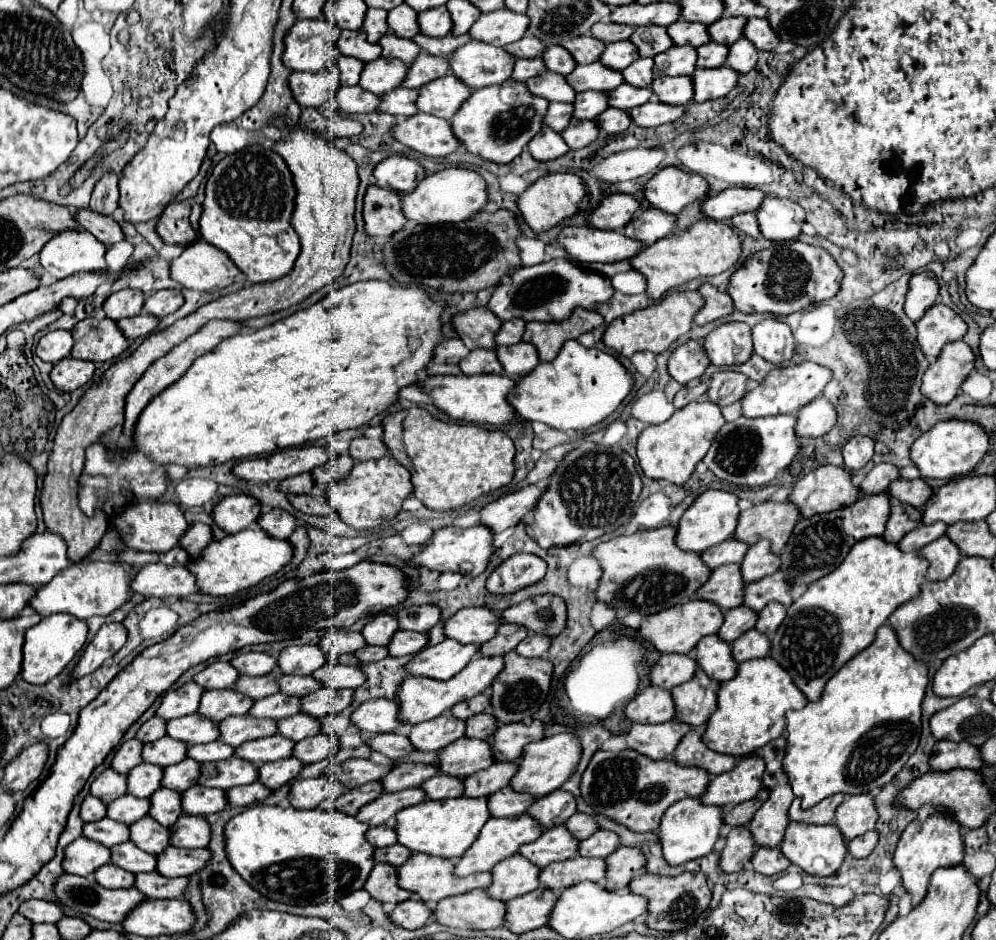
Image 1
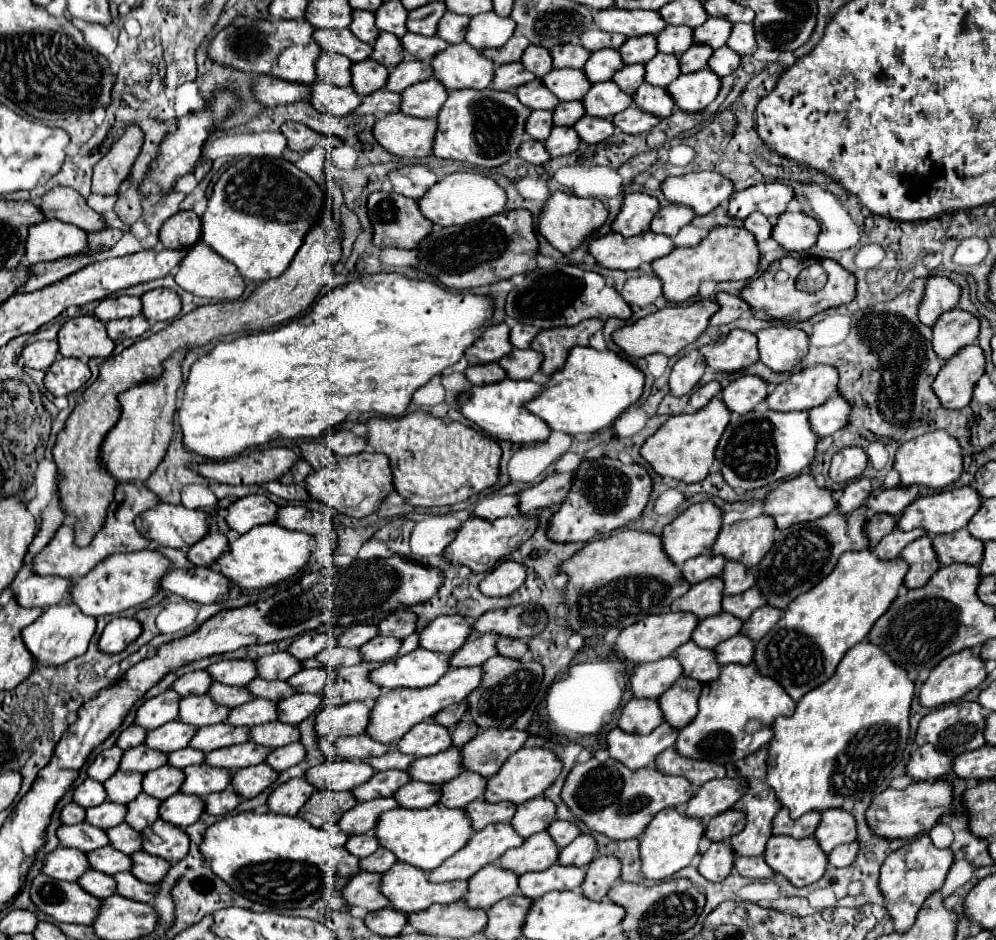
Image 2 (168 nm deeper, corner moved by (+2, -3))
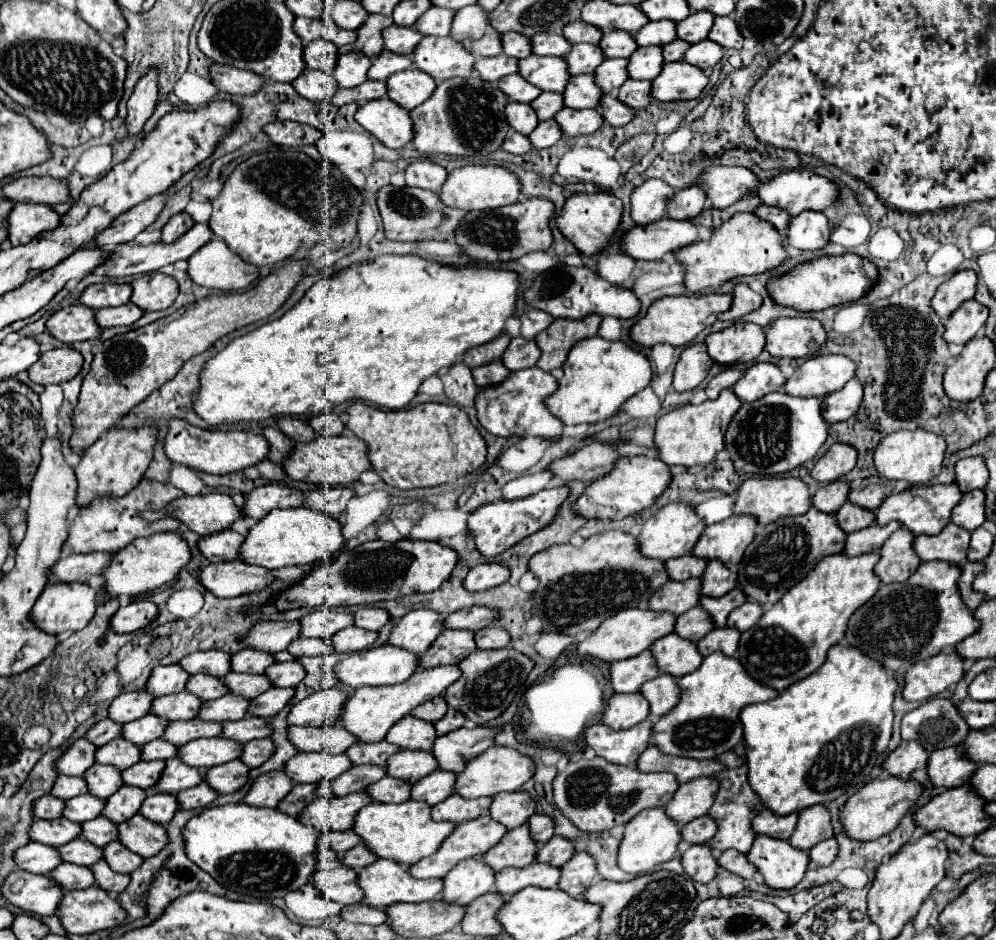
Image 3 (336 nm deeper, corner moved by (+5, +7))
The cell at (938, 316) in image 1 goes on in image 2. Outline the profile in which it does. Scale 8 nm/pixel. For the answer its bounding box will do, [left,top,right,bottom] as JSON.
[932,308,980,360]

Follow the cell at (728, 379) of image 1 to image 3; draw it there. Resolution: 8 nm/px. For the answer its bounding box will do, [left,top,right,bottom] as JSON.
[733,362,787,402]

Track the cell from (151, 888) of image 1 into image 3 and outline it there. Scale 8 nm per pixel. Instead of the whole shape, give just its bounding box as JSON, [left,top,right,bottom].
[89,860,129,896]

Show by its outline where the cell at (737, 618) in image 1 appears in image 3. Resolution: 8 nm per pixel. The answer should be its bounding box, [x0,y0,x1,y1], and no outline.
[673,606,713,642]

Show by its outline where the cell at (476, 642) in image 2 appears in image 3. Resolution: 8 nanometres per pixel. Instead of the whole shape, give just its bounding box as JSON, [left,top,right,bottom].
[419,630,475,668]

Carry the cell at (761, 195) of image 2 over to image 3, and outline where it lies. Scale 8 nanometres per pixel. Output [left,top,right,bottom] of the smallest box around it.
[755,170,839,216]

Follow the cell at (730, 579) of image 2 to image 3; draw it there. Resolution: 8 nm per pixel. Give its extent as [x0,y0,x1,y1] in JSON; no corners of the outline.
[701,560,737,598]

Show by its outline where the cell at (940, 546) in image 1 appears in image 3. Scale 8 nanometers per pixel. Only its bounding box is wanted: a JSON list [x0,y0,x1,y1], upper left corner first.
[875,528,919,584]

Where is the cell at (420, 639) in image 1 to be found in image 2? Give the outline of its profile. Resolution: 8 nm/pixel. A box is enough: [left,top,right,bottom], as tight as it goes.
[360,636,402,662]

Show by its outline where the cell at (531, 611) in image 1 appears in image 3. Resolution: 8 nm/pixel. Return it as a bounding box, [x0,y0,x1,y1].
[445,606,497,632]

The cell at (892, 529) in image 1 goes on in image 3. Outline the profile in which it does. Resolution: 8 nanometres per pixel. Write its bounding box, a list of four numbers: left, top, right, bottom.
[833,502,875,534]

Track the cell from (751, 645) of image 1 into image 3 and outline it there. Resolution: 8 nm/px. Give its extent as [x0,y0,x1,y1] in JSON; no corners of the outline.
[697,628,741,656]

